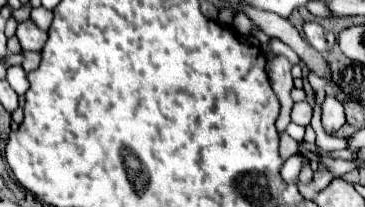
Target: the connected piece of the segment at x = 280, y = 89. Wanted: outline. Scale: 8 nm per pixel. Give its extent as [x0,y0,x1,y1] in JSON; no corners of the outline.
[267,56,293,132]

